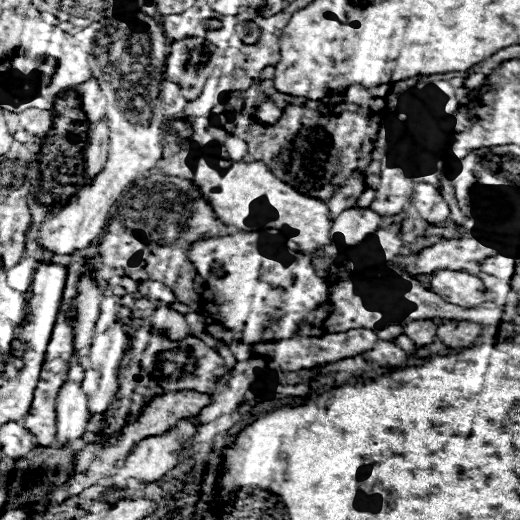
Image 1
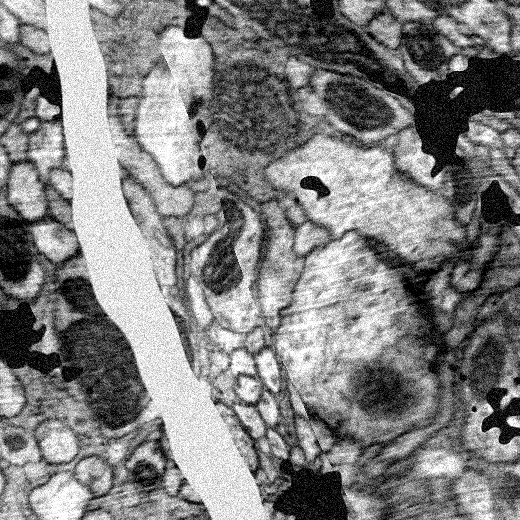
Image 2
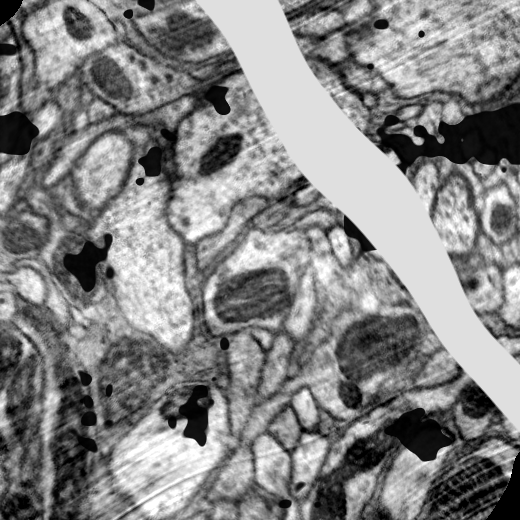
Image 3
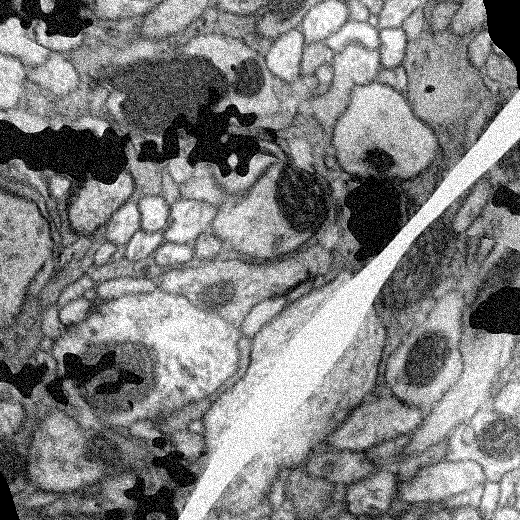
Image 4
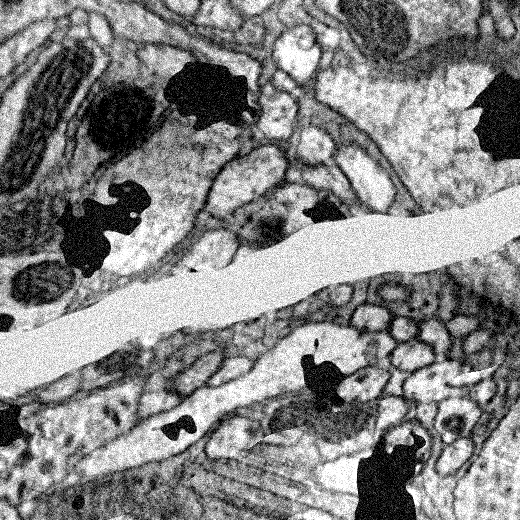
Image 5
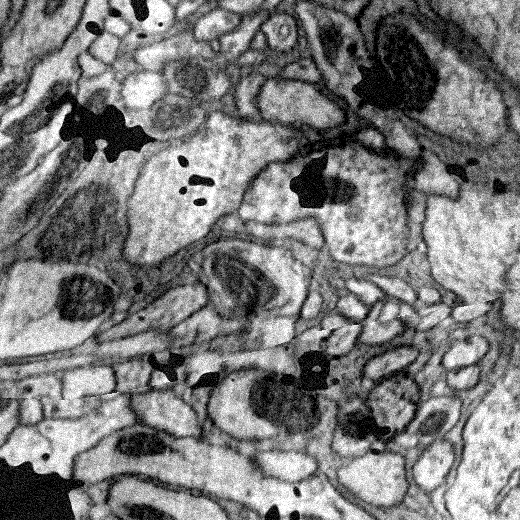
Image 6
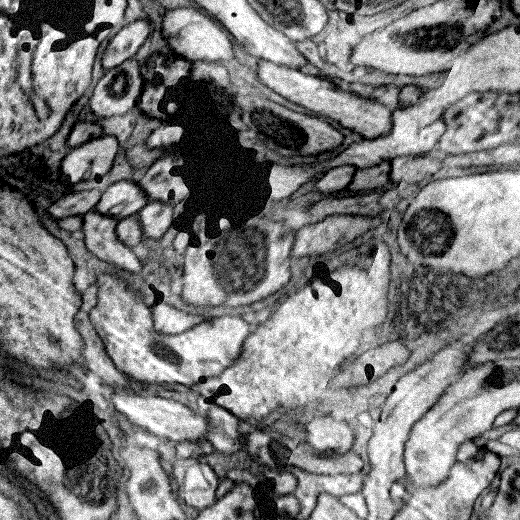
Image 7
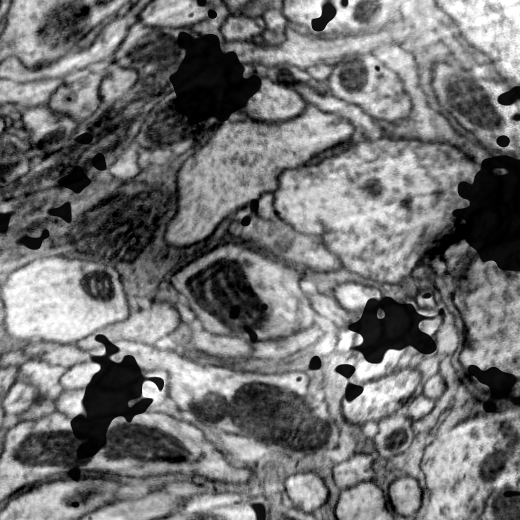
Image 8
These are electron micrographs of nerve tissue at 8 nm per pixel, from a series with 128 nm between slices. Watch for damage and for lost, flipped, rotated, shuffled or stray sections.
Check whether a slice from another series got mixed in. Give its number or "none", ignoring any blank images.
1

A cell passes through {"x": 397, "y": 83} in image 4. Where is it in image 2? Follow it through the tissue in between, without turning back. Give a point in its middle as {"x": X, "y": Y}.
{"x": 127, "y": 106}

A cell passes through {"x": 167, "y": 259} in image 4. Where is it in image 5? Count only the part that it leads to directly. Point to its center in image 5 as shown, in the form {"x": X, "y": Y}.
{"x": 404, "y": 330}

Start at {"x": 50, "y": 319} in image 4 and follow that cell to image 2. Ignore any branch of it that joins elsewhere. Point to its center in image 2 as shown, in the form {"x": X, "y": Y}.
{"x": 344, "y": 453}

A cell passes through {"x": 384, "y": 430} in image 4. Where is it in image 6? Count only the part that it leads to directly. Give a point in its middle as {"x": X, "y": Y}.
{"x": 288, "y": 103}

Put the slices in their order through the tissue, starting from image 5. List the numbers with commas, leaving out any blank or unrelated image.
5, 7, 6, 3, 8, 2, 4

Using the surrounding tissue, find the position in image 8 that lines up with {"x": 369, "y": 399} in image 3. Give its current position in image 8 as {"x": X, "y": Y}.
{"x": 231, "y": 431}

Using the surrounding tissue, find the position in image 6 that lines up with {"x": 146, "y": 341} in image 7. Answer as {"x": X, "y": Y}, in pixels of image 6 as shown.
{"x": 341, "y": 192}

